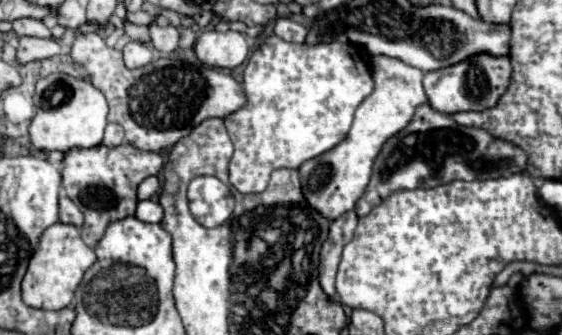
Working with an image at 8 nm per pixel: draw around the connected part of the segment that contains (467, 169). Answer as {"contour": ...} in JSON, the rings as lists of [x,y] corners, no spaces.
{"contour":[[[423,103],[417,107],[409,125],[403,131],[399,131],[395,137],[385,141],[383,149],[379,151],[373,163],[371,181],[363,197],[355,205],[355,213],[359,217],[367,215],[375,205],[379,205],[391,193],[401,189],[437,187],[451,183],[455,179],[473,181],[473,179],[491,179],[491,177],[521,173],[525,171],[525,163],[527,163],[527,153],[517,145],[495,139],[483,129],[463,127],[455,123],[451,117]]]}

